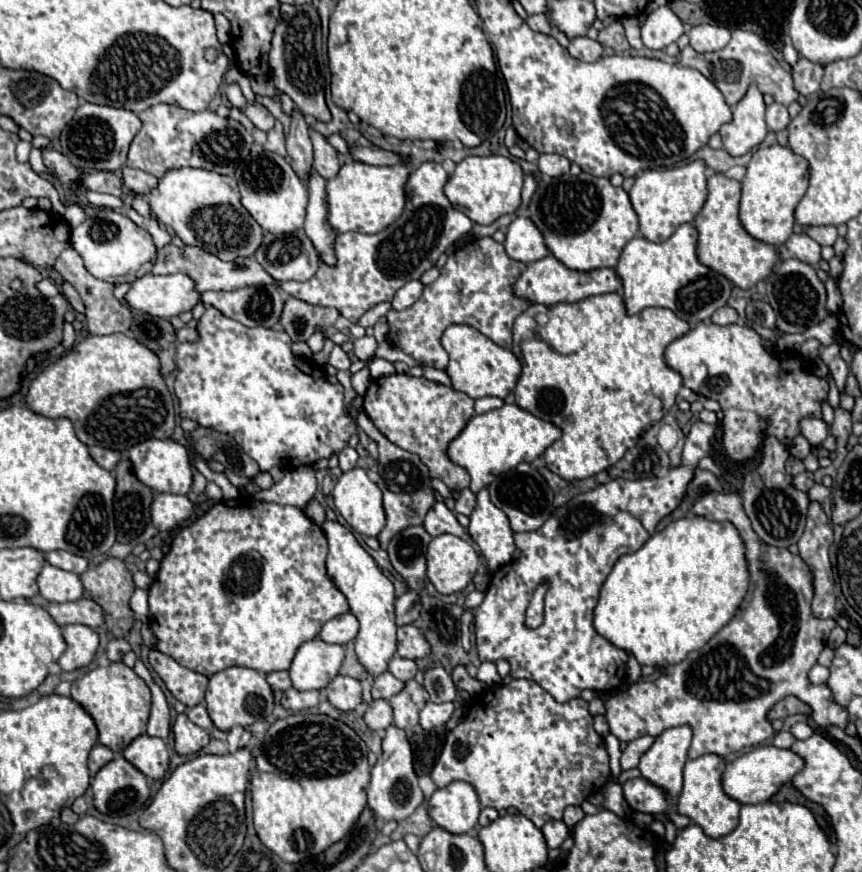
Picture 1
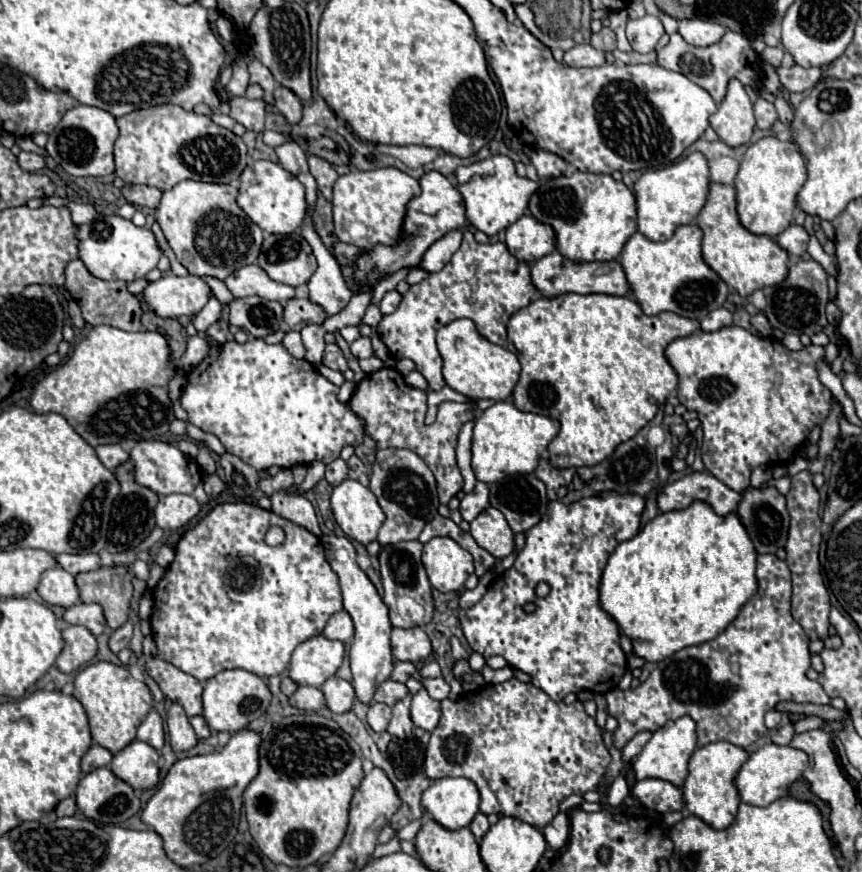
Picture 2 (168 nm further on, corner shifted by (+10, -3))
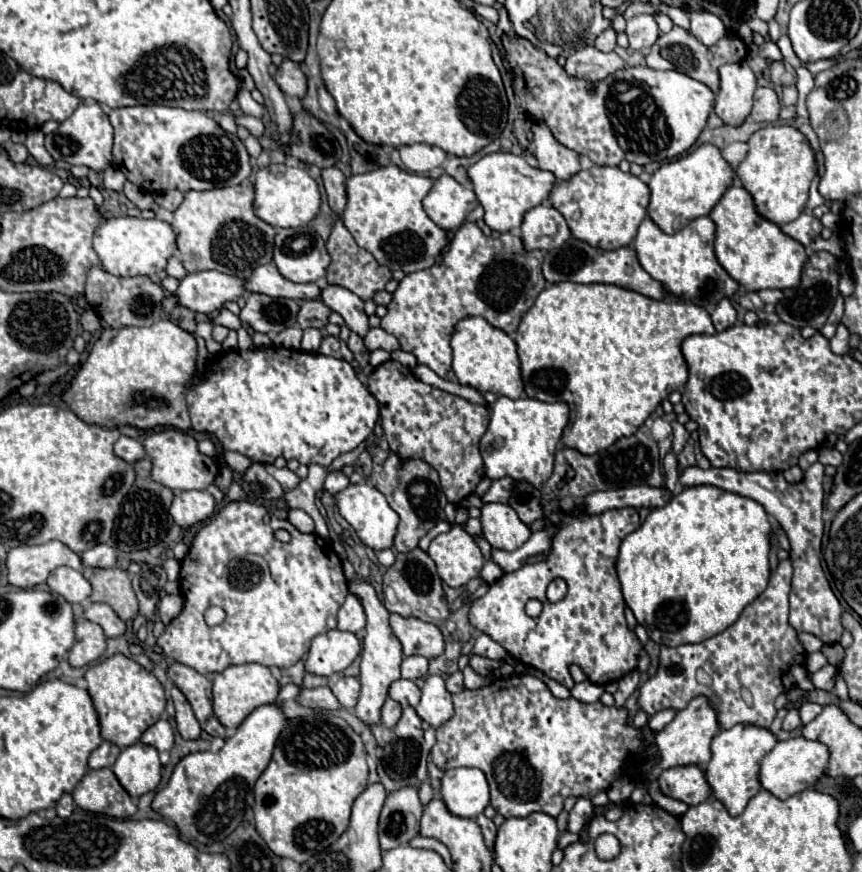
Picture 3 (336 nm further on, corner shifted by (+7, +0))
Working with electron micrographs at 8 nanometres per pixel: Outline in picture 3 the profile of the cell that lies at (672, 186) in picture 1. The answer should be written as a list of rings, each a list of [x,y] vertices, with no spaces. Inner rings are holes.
[[[709,143],[699,145],[695,151],[683,155],[681,159],[661,165],[653,173],[649,181],[649,189],[651,189],[651,203],[647,207],[649,217],[665,233],[673,235],[693,219],[709,215],[711,209],[717,205],[717,201],[723,197],[723,193],[733,185],[733,179],[735,179],[735,171],[723,159],[721,151]]]

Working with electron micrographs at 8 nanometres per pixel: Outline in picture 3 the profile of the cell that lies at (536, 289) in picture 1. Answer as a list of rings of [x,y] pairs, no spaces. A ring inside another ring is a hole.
[[[571,237],[567,243],[563,243],[557,249],[551,249],[545,253],[543,261],[543,277],[549,283],[559,283],[559,281],[575,281],[575,283],[611,283],[619,285],[631,291],[637,291],[645,297],[651,299],[665,299],[667,293],[663,291],[663,283],[657,279],[651,279],[647,271],[643,271],[635,249],[633,247],[621,247],[615,251],[603,251],[599,247],[591,247],[589,243],[583,243],[581,239]]]

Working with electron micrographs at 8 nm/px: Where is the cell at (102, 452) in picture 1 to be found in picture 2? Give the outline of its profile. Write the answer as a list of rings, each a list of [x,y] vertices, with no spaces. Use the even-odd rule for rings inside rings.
[[[108,444],[108,446],[98,446],[96,448],[96,456],[100,458],[100,462],[108,468],[108,470],[116,470],[122,462],[126,462],[130,456],[118,446],[118,444]]]

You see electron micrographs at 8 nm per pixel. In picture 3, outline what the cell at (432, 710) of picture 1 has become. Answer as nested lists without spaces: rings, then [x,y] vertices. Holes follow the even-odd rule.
[[[429,675],[423,685],[423,695],[419,705],[415,707],[417,715],[427,721],[431,727],[439,727],[447,723],[453,715],[453,701],[451,693],[445,687],[445,681],[441,675]]]

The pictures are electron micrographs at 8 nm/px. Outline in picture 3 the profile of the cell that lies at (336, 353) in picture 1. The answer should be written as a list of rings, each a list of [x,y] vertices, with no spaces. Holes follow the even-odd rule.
[[[325,335],[323,337],[321,347],[319,347],[319,353],[331,355],[331,357],[337,357],[337,359],[345,359],[345,361],[353,361],[353,353],[349,351],[349,347],[341,339],[331,337],[331,335]]]

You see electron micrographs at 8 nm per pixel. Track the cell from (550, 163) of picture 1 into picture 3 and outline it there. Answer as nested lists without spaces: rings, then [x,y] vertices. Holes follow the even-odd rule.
[[[535,121],[531,131],[533,131],[533,155],[539,161],[539,169],[555,173],[559,181],[565,181],[579,171],[579,153],[561,145],[543,121]]]

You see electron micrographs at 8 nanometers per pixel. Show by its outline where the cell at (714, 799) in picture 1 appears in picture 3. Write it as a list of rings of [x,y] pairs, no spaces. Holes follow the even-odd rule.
[[[739,723],[731,729],[723,729],[713,737],[713,743],[711,743],[713,757],[705,767],[707,783],[713,789],[713,797],[723,801],[723,805],[731,815],[741,815],[749,799],[761,791],[759,763],[775,747],[775,743],[777,743],[777,737],[773,735],[771,729],[751,727],[749,723]]]

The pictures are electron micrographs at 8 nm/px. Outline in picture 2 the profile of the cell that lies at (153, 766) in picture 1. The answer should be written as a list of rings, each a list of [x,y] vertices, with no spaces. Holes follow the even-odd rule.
[[[134,740],[114,754],[110,770],[134,790],[148,790],[158,784],[158,752],[146,742]]]

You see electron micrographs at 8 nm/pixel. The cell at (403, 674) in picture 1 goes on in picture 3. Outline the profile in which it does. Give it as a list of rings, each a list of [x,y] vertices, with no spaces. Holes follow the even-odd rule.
[[[403,657],[401,677],[403,679],[427,677],[427,667],[429,667],[429,661],[425,657]]]

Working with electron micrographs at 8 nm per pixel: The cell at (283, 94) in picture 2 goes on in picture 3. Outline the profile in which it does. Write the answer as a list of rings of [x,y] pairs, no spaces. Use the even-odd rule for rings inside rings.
[[[283,59],[283,63],[277,69],[275,81],[281,87],[281,91],[285,95],[291,95],[291,97],[301,99],[305,95],[305,91],[307,91],[307,77],[301,71],[301,65],[291,61],[291,59]]]

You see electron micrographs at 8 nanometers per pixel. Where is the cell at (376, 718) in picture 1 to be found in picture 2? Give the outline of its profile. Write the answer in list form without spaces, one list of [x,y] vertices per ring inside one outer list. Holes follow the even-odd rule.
[[[372,702],[370,708],[368,708],[368,724],[374,732],[384,732],[388,722],[392,718],[392,710],[390,706],[386,704],[378,704],[378,702]]]

